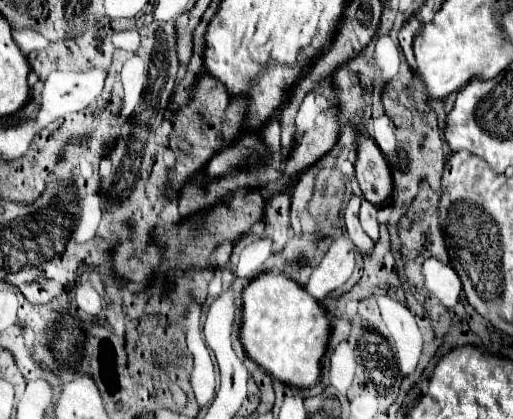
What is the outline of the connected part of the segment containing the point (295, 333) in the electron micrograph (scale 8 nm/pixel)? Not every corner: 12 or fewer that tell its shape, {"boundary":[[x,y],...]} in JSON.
{"boundary":[[284,274],[242,292],[240,342],[276,380],[310,388],[326,310]]}

